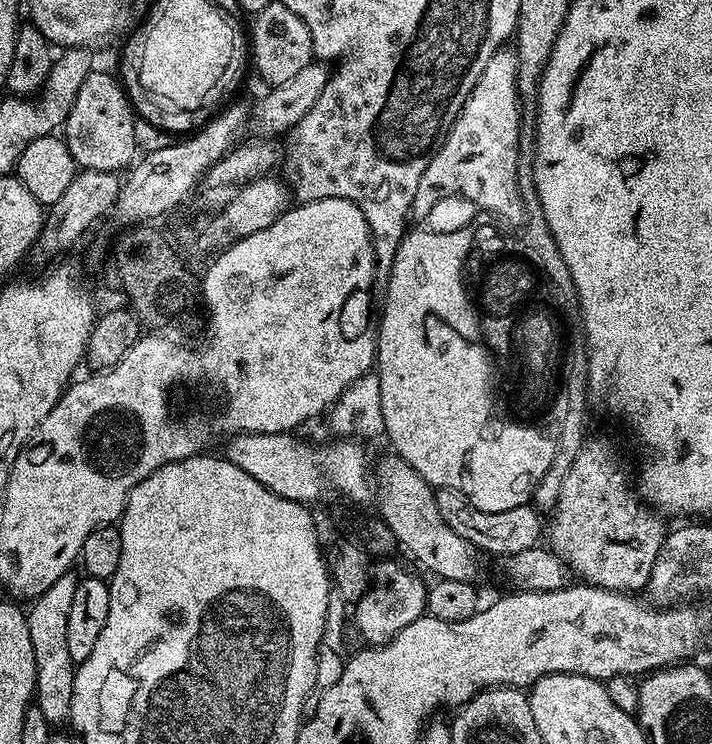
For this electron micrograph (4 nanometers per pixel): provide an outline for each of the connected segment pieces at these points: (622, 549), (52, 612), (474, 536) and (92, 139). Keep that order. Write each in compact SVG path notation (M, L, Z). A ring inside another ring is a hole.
M588 438L566 474L551 513L550 547L583 583L636 594L647 589L654 558L666 535L659 514L641 499L633 481L628 481L615 446L608 440Z
M69 574L58 578L50 590L31 601L26 615L30 626L30 643L34 646L34 666L36 667L36 691L34 703L42 710L46 722L53 726L67 721L72 714L74 698L74 678L77 665L72 663L66 639L66 629L70 622L70 605L74 603L74 590L78 580Z
M449 488L435 489L438 510L442 510L442 518L454 530L454 534L462 534L466 542L470 542L481 553L493 552L496 558L513 556L518 550L530 550L541 543L540 517L541 513L535 507L523 504L514 510L501 512L487 512L478 510L465 496L458 494L458 490Z
M94 70L88 75L86 82L82 82L82 90L78 90L78 98L74 98L68 121L62 125L62 139L81 169L119 173L120 168L127 169L137 159L138 149L134 142L134 122L137 117L134 115L132 101L124 91L123 83L113 73L112 76L100 70Z

